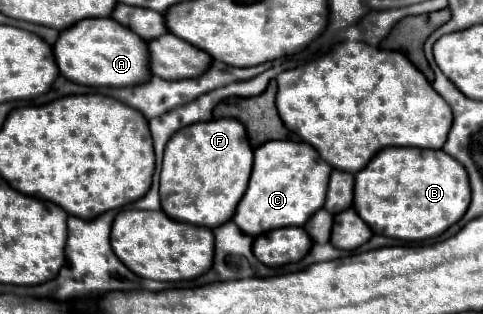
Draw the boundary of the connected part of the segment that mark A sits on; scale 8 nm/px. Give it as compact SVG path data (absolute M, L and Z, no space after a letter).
M83 19L75 23L71 29L65 29L57 43L53 45L55 61L61 71L61 75L73 83L87 85L87 87L123 87L123 85L139 85L139 81L145 81L147 75L153 77L153 73L147 73L147 43L139 41L131 29L123 29L117 21L107 19Z

